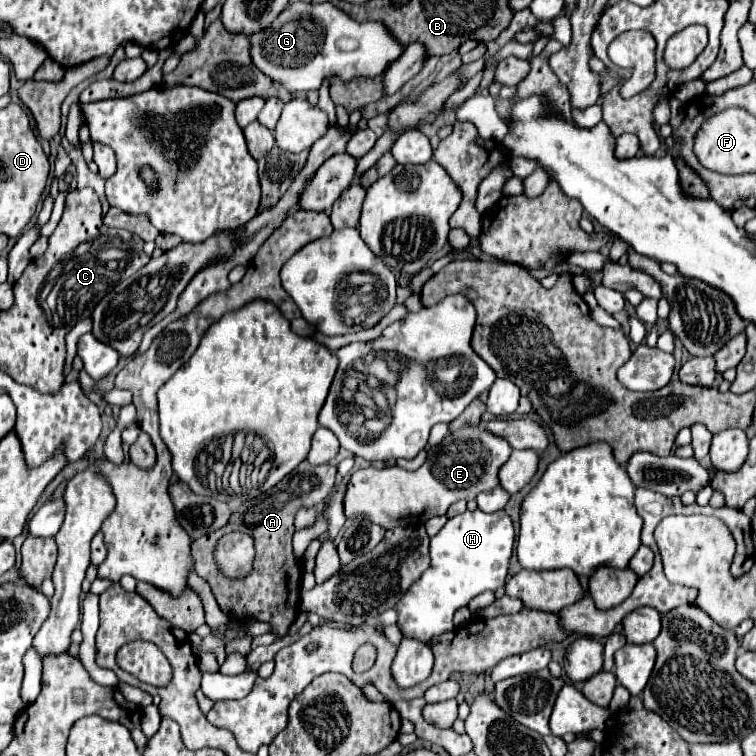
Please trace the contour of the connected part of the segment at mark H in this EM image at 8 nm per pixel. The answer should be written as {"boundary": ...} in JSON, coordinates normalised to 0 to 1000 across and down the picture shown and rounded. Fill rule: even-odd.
{"boundary":[[[628,673],[594,687],[589,697],[570,710],[570,750],[522,800],[525,829],[530,837],[552,848],[567,848],[578,840],[599,835],[599,811],[610,800],[618,800],[639,782],[657,782],[668,774],[679,713],[679,689],[668,676],[639,679],[636,673]],[[657,721],[663,729],[655,731]]]}

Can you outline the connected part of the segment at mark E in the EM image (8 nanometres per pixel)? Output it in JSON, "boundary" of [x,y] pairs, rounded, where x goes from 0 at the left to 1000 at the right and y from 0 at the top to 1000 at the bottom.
{"boundary":[[[639,565],[607,567],[594,573],[581,589],[570,591],[562,612],[552,623],[536,623],[525,615],[470,623],[454,657],[456,684],[480,684],[509,700],[520,700],[525,694],[557,694],[575,681],[589,681],[591,671],[602,663],[623,663],[631,652],[657,644],[657,623],[673,602],[673,586],[657,575],[649,575]]]}

